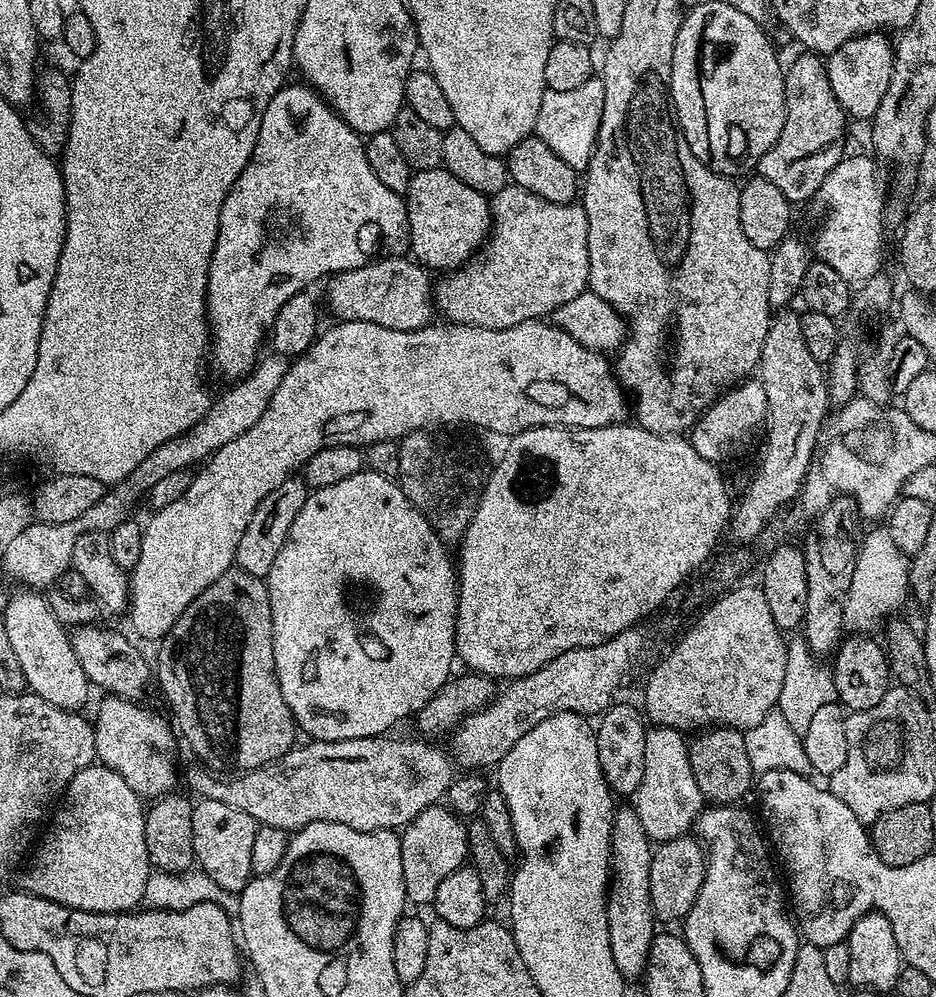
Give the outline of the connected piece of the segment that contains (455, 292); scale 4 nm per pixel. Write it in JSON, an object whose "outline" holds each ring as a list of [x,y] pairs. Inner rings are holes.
{"outline":[[[511,182],[491,197],[494,221],[492,231],[479,258],[473,258],[462,268],[449,271],[434,284],[434,304],[445,321],[454,324],[473,324],[486,330],[502,330],[518,326],[527,320],[551,317],[570,298],[578,298],[588,287],[590,254],[588,227],[583,203],[555,204],[530,194],[522,186]]]}

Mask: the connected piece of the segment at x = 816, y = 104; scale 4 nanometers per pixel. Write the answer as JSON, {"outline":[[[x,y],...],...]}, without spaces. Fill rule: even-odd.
{"outline":[[[800,54],[792,65],[787,65],[784,74],[784,101],[786,102],[786,118],[782,126],[782,134],[762,154],[756,163],[755,171],[766,182],[774,182],[778,190],[793,205],[799,206],[803,200],[812,200],[816,192],[826,182],[826,174],[838,166],[838,162],[846,155],[844,149],[844,108],[834,98],[834,90],[830,88],[830,78],[825,61],[816,54]]]}

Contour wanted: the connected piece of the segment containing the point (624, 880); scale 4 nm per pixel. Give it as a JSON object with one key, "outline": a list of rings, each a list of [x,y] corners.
{"outline":[[[632,806],[617,807],[612,813],[612,850],[610,853],[610,883],[608,885],[608,933],[614,966],[618,966],[625,981],[639,981],[648,964],[648,951],[658,931],[658,921],[652,915],[650,902],[650,862],[654,851],[642,828],[641,819]]]}

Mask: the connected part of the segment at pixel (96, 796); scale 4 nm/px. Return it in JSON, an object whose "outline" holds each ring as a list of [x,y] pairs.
{"outline":[[[94,762],[74,774],[66,789],[66,799],[59,807],[55,809],[56,817],[55,812],[51,817],[53,828],[39,837],[26,867],[19,873],[19,887],[38,898],[46,898],[50,902],[58,902],[83,912],[133,911],[139,905],[136,903],[144,900],[150,871],[144,829],[145,801],[137,792],[130,790],[130,786],[126,786],[126,778],[122,778],[122,774]]]}

